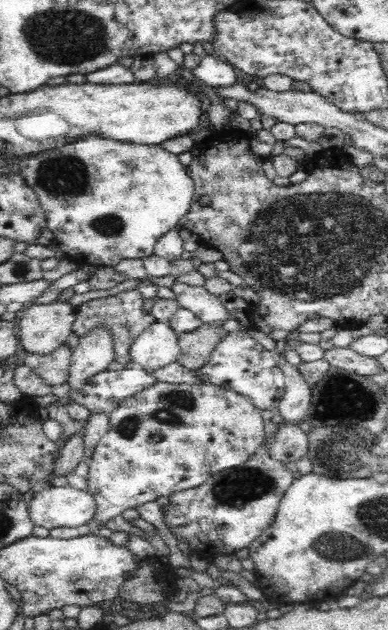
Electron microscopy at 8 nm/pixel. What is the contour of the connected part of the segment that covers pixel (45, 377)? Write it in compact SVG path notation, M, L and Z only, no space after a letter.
M62 344L50 354L28 353L23 365L31 368L46 384L56 386L68 380L71 354L72 349Z

